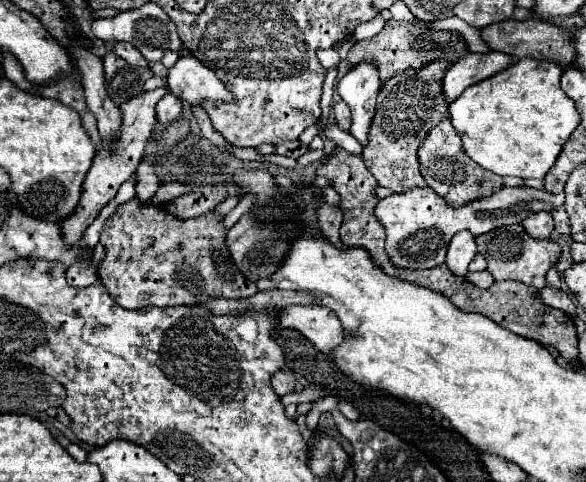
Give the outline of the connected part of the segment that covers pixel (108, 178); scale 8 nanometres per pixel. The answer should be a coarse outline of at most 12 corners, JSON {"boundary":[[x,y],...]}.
{"boundary":[[166,87],[124,103],[122,141],[100,149],[78,211],[62,223],[74,245],[136,171]]}

